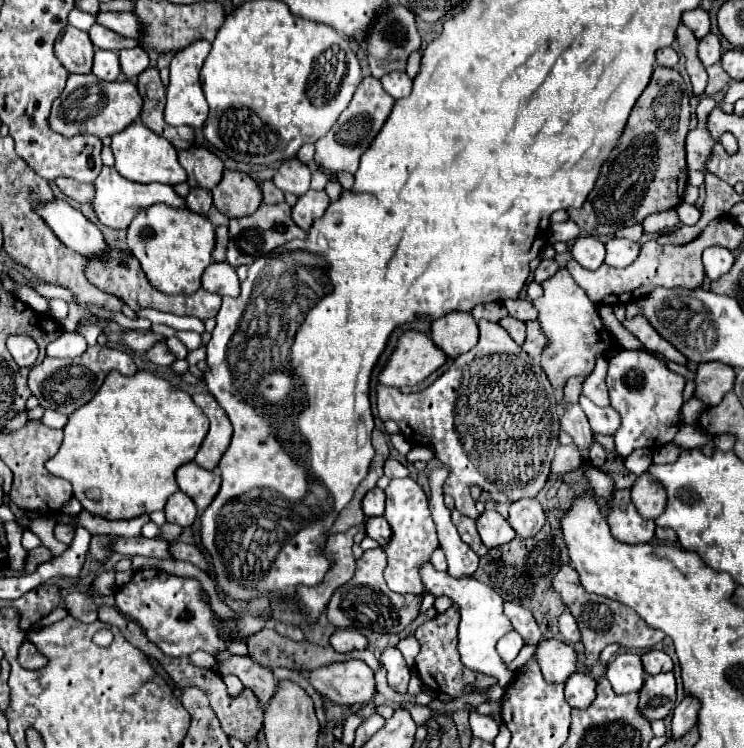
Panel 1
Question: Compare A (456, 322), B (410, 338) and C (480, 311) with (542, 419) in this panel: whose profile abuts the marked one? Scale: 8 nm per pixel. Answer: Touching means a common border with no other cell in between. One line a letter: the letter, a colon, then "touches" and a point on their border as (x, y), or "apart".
A: touches (474, 345)
B: touches (389, 384)
C: touches (488, 320)

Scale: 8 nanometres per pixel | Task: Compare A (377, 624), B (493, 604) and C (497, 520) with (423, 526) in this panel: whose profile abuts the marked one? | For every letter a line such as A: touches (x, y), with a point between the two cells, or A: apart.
A: touches (386, 581)
B: touches (421, 576)
C: apart

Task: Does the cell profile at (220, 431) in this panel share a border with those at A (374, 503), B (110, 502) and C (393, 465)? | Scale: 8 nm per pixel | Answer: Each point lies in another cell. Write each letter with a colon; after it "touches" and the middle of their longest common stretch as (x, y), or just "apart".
A: apart
B: touches (208, 427)
C: apart

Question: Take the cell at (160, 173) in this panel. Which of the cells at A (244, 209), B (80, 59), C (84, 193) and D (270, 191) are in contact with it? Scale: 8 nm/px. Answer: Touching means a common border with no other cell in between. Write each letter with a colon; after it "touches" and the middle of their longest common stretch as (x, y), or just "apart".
A: apart
B: apart
C: apart
D: apart

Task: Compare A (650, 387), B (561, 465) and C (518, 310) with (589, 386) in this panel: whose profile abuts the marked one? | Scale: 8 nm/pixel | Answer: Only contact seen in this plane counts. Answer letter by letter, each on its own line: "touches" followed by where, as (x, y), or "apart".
A: touches (606, 383)
B: apart
C: apart

